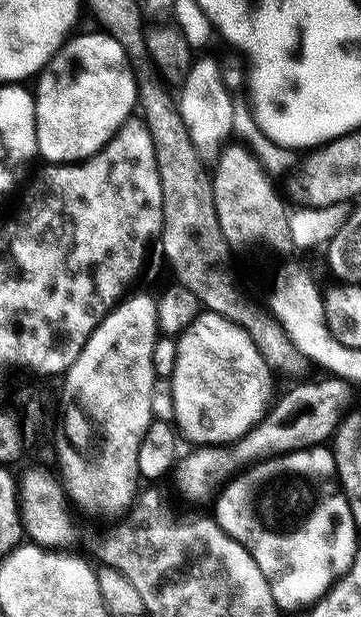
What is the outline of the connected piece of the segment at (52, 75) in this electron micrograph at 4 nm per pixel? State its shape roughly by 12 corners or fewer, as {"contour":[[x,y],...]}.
{"contour":[[109,32],[72,36],[34,82],[38,156],[91,157],[136,112]]}

